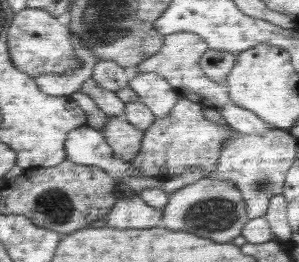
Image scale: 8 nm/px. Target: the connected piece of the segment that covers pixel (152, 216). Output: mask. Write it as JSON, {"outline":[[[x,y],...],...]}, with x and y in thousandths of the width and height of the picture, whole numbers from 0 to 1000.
{"outline":[[[448,744],[391,763],[351,836],[375,870],[508,870],[528,863],[542,805],[495,786],[465,744]]]}

